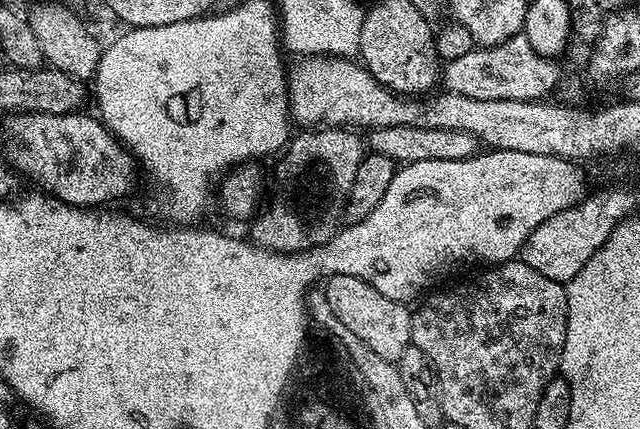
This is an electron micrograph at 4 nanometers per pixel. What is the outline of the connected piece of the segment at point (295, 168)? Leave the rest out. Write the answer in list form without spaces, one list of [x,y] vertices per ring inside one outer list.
[[[323,126],[313,127],[311,130],[300,130],[300,133],[293,135],[289,139],[286,147],[283,149],[280,161],[276,164],[276,177],[271,177],[270,180],[270,192],[272,188],[273,200],[263,205],[257,211],[254,219],[251,221],[250,227],[252,227],[252,233],[250,233],[250,239],[254,244],[260,244],[264,248],[269,248],[275,252],[305,252],[307,248],[317,248],[322,246],[331,238],[335,232],[341,227],[342,221],[344,220],[344,207],[348,201],[348,195],[350,194],[350,186],[354,186],[354,174],[358,174],[358,166],[362,162],[362,158],[366,155],[366,144],[363,139],[360,140],[356,136],[355,131],[349,130],[347,127],[343,128],[325,128]]]

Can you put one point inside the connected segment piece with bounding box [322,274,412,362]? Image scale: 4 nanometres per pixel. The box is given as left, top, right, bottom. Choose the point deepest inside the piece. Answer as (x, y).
(385, 325)

